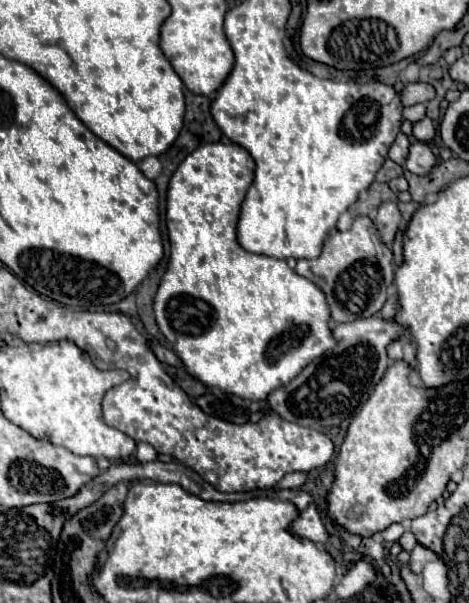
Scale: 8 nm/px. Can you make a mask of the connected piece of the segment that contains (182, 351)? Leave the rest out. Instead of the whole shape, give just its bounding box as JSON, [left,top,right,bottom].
[154,143,336,401]

